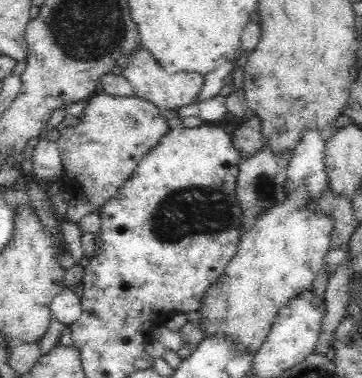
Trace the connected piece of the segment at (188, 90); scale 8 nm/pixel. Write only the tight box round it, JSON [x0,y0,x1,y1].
[121,46,205,111]

